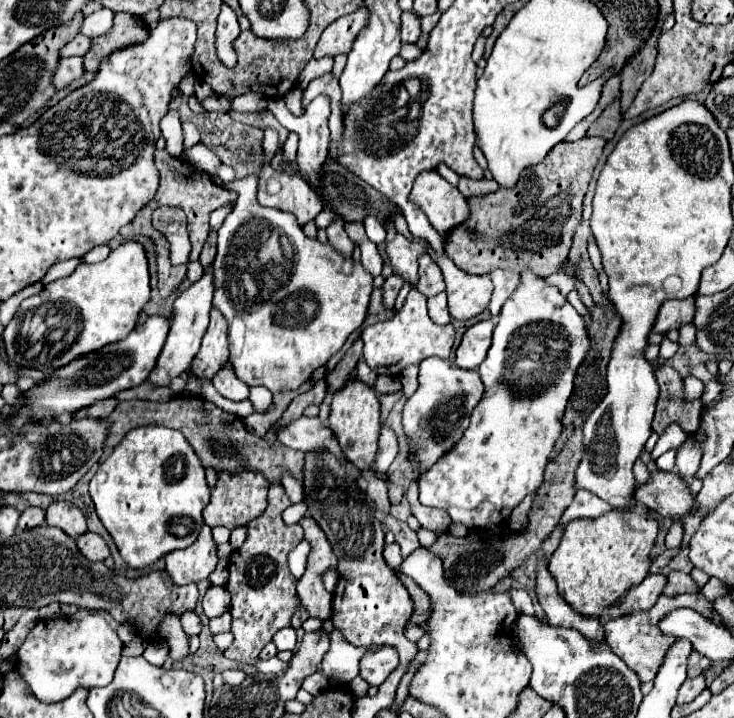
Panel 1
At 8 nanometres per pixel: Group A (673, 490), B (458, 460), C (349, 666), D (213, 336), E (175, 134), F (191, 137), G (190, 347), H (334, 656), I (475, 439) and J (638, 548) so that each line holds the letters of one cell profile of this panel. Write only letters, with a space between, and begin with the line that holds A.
A
B I
C H
D
E
F
G
J

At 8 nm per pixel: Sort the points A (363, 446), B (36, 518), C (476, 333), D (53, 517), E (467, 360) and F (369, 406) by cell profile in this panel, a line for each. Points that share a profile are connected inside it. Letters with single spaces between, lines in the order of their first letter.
A F
B
C E
D

